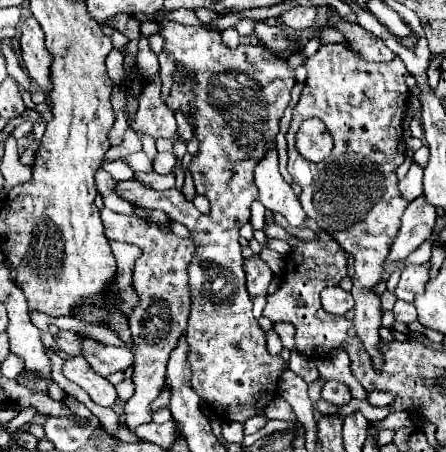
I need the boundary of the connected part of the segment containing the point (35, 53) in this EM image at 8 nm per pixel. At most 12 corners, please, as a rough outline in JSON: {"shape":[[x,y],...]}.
{"shape":[[34,16],[22,24],[20,48],[30,78],[48,96],[50,64]]}

